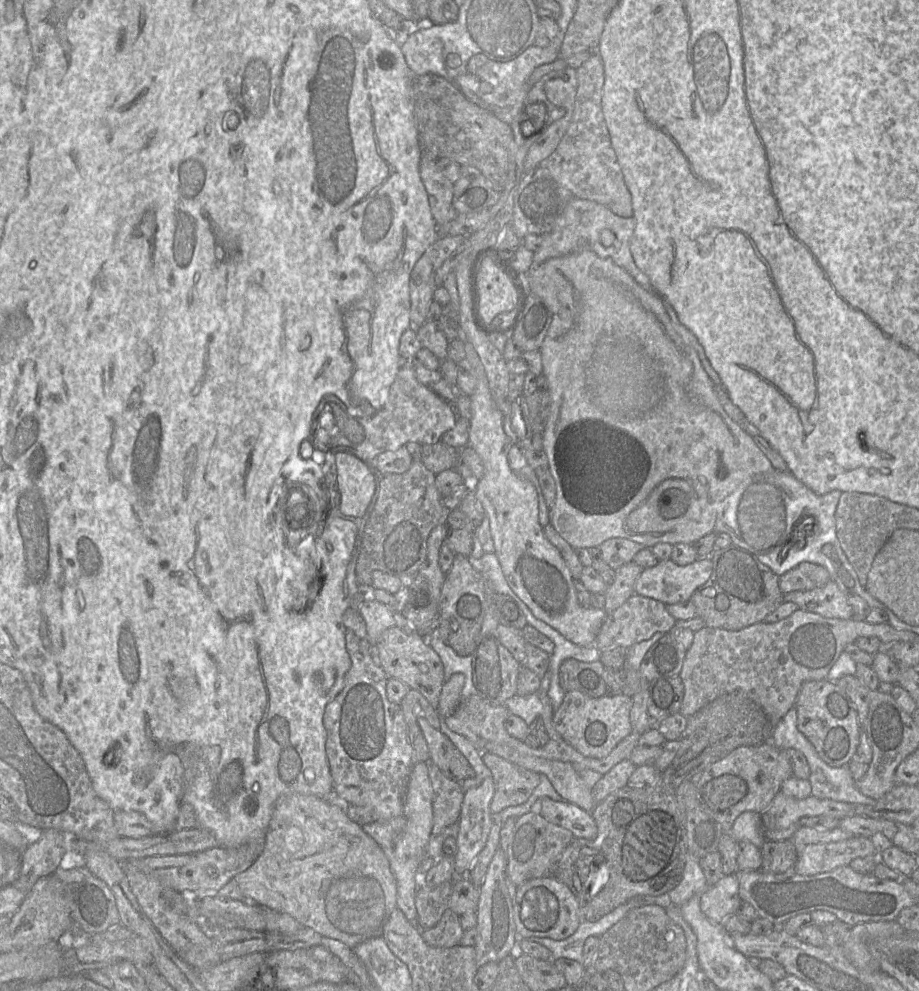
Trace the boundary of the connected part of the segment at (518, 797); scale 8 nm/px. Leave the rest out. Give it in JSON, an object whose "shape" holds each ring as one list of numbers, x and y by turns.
{"shape":[[482,752,482,759,491,771,494,795,492,814,525,803,540,781,540,773,526,769,491,752]]}

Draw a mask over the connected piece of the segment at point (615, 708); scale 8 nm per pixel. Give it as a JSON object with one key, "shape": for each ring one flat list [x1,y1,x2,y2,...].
{"shape":[[579,691,566,692,560,706,553,713,553,723,562,738,587,757,604,758,632,732,630,722,631,696,590,697]]}

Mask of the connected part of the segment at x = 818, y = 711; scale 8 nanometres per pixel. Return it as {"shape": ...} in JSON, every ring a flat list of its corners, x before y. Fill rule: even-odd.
{"shape":[[824,679,804,682,795,708,797,728,812,743,820,758,832,767,848,765,859,746,861,728,853,702,836,681]]}

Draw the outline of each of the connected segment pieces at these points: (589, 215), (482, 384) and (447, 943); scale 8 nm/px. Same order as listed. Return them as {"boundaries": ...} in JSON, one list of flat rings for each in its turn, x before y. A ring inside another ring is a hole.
{"boundaries":[[[573,198,566,205,563,213,558,218,557,223,552,231,544,234,536,234,542,235,542,242,539,247,533,252,533,263,531,265,531,269,538,267,540,264,545,262,546,260,554,257,561,257,568,255,572,252,575,252,582,247,588,247,593,252,595,252,601,258,610,258,612,261,625,269,628,274,630,274,633,279,646,291,652,293,657,296,660,294,651,284,649,278,636,266,633,257,630,251,630,240,632,234,635,229,635,219,634,217,620,217,615,215,611,210,609,210,606,206,599,204,595,201,587,200,587,199,579,199],[603,230,610,230,614,235,613,243,610,246,605,246,601,242,601,233]],[[464,341,466,352,466,371,476,381,474,393,470,396,472,415,469,420,468,446,480,456,484,465,484,475,472,483,476,498,482,504,486,517,489,519,490,532,494,542,496,554,504,577,513,593,529,608,532,614,545,622,566,639,580,646,594,645,597,634,608,615,604,609,583,607,576,596,574,579,567,568,560,552,544,535,543,527,539,523,538,497,532,482,514,473,508,463,509,450,519,443,519,439,511,426,511,403,507,401,497,406,491,396,484,367,473,346]],[[448,907,437,925,434,928,424,930,421,936,431,947,450,948,459,945,463,932,460,916]]]}

